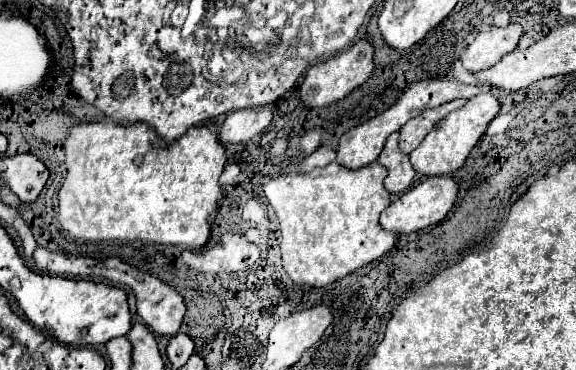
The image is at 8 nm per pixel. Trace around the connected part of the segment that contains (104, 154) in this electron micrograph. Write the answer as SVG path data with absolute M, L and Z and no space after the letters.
M113 121L81 123L65 141L67 177L59 191L59 225L69 239L81 241L143 241L161 245L183 245L201 249L211 233L213 219L221 207L223 193L217 183L227 161L225 149L209 127L191 127L171 145L159 143L151 127L135 123L123 127Z

